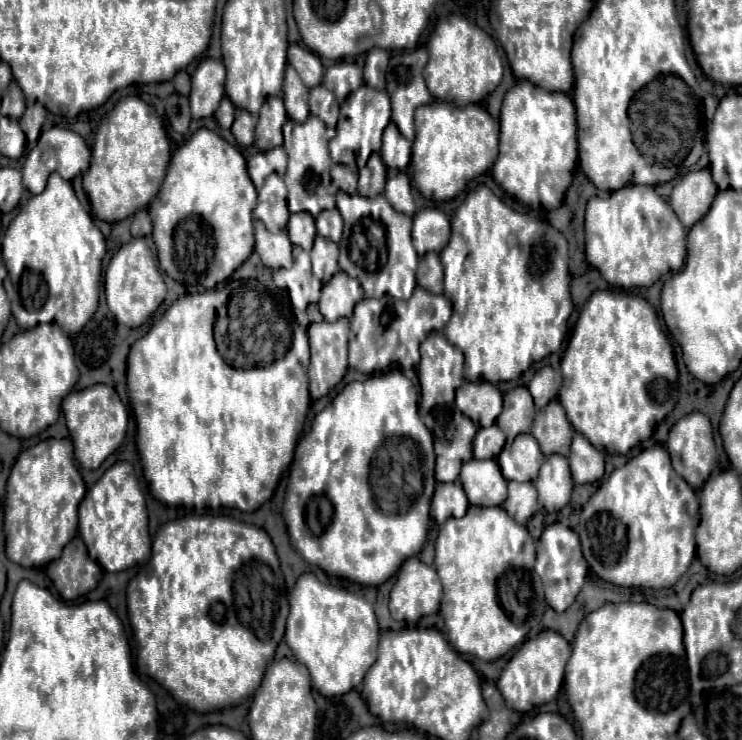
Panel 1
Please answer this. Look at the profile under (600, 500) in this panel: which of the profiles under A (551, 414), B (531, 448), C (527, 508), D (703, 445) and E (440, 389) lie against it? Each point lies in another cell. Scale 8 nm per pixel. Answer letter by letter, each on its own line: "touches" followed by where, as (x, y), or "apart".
A: apart
B: apart
C: apart
D: touches (676, 471)
E: apart

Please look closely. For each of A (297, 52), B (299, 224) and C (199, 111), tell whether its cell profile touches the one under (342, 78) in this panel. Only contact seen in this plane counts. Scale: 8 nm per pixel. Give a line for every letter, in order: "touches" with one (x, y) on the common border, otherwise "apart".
A: touches (322, 76)
B: apart
C: apart

